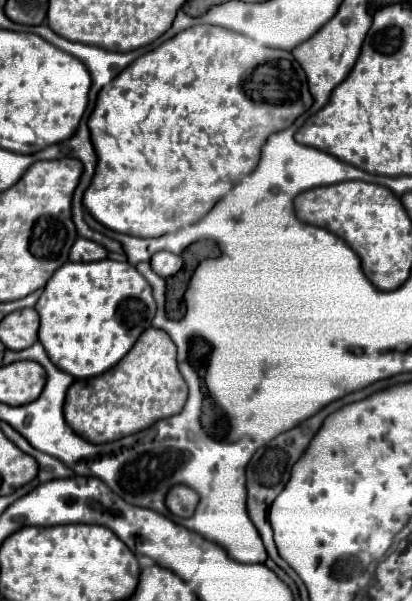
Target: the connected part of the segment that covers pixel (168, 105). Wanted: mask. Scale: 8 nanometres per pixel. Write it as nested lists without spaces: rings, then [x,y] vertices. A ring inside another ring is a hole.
[[[195,25],[191,29],[185,29],[179,35],[175,35],[173,39],[159,45],[157,49],[141,55],[125,71],[121,71],[121,75],[117,75],[117,79],[113,79],[113,83],[109,83],[107,87],[103,87],[99,91],[97,105],[89,117],[91,139],[93,139],[99,163],[97,163],[93,181],[83,195],[83,205],[89,209],[89,213],[101,225],[105,225],[113,231],[119,231],[119,233],[133,235],[133,237],[161,237],[165,233],[173,233],[177,229],[193,225],[203,215],[207,215],[213,209],[213,205],[219,199],[223,199],[245,175],[249,175],[257,167],[259,153],[261,153],[261,147],[265,145],[267,137],[271,133],[285,129],[285,127],[291,127],[293,121],[299,115],[303,115],[311,105],[313,105],[313,97],[307,89],[307,77],[305,77],[301,65],[295,61],[295,57],[289,51],[263,47],[241,33],[235,33],[235,31],[229,31],[223,27],[215,27],[215,25]]]

